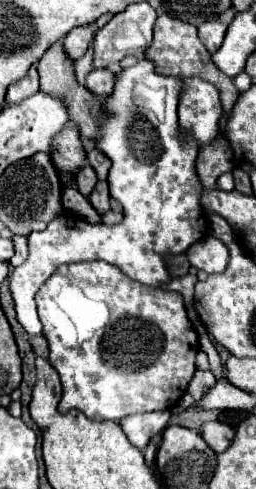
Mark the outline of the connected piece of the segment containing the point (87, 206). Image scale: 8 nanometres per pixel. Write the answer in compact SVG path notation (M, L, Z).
M68 186L64 188L64 194L62 194L62 204L66 210L82 216L84 220L88 220L90 224L100 224L102 218L100 214L92 208L92 204L88 202L88 198L84 198L74 186Z

